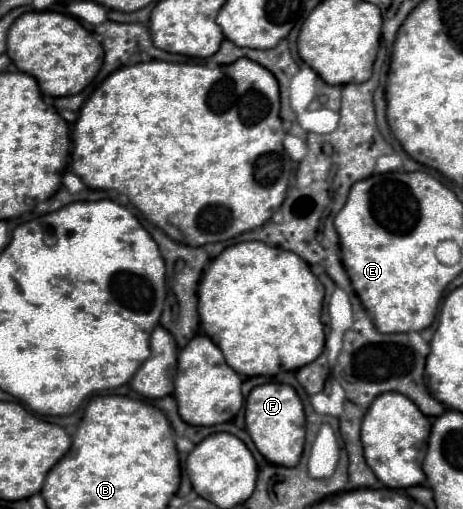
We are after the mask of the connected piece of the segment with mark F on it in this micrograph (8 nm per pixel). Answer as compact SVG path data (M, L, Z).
M265 383L255 387L245 403L245 425L253 443L267 461L283 467L299 463L305 439L305 413L301 399L291 385Z

